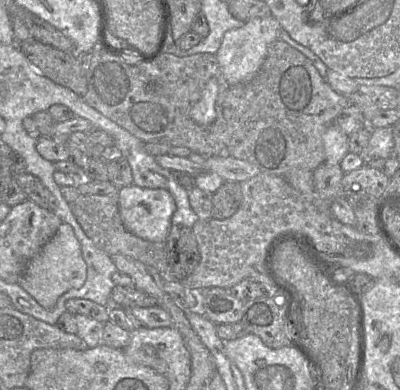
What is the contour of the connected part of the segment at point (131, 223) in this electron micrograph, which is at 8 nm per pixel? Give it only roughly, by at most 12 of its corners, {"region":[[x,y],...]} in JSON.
{"region":[[119,189],[124,227],[166,242],[174,198],[165,189]]}

